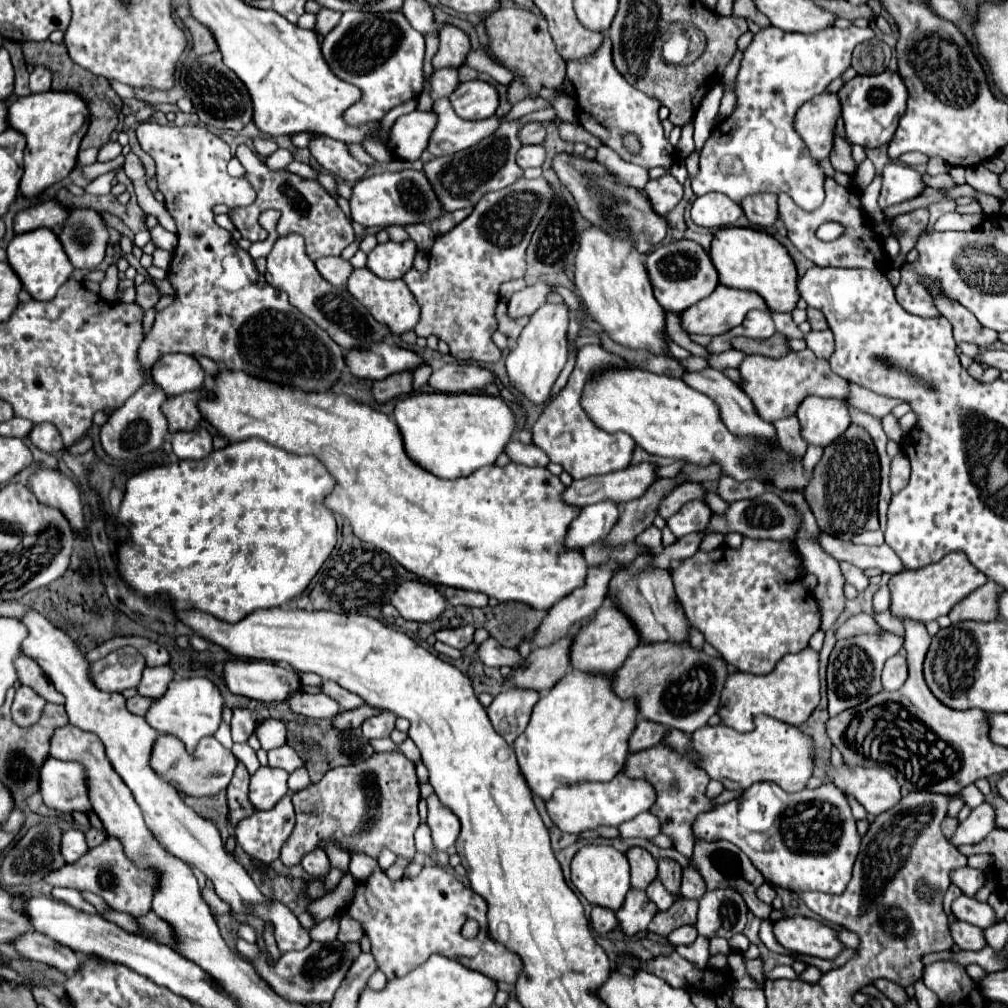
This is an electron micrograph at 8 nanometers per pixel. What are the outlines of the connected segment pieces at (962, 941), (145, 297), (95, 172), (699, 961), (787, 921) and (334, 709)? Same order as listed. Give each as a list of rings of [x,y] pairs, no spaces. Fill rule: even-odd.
[[[963,921],[951,923],[951,935],[953,935],[953,941],[959,945],[959,949],[981,951],[987,947],[983,931],[971,923],[963,923]]]
[[[145,281],[143,285],[137,287],[137,299],[135,299],[135,301],[147,311],[149,307],[153,307],[153,305],[159,301],[159,291],[157,291],[157,287]]]
[[[120,154],[117,158],[109,162],[101,163],[97,161],[91,165],[83,166],[82,174],[85,178],[92,180],[104,173],[121,167],[124,161],[125,156],[123,154]]]
[[[701,935],[695,939],[695,943],[679,945],[679,947],[675,947],[675,951],[681,957],[685,957],[687,961],[695,963],[699,969],[705,969],[707,963],[709,963],[709,957],[711,957],[711,953],[709,953],[709,939],[701,937]]]
[[[801,915],[779,919],[773,923],[773,933],[777,941],[793,953],[835,959],[845,949],[833,927]]]
[[[293,693],[287,701],[295,713],[301,713],[311,719],[333,719],[333,715],[341,713],[339,703],[335,703],[331,697],[317,693]]]

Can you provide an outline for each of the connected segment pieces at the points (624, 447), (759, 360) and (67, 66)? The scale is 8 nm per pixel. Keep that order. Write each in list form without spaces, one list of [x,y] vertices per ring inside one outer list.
[[[585,345],[581,347],[577,355],[577,365],[561,393],[549,403],[549,407],[543,411],[539,421],[533,425],[533,443],[547,451],[549,459],[553,463],[563,465],[567,473],[571,473],[573,479],[583,479],[589,475],[605,475],[611,471],[625,469],[631,463],[631,453],[635,449],[635,441],[627,433],[605,433],[601,431],[581,409],[579,397],[583,391],[585,381],[591,373],[603,369],[603,367],[629,367],[623,359],[607,353],[599,345]]]
[[[811,349],[803,351],[789,351],[785,357],[767,359],[763,355],[747,355],[745,361],[739,365],[743,383],[739,385],[757,407],[759,415],[773,423],[775,419],[783,419],[787,415],[795,415],[799,403],[805,397],[833,397],[833,399],[849,399],[849,383],[835,375],[827,363],[827,359],[815,357]]]
[[[25,41],[23,43],[23,55],[25,55],[25,61],[29,65],[35,65],[35,67],[37,65],[45,65],[45,67],[49,67],[49,71],[53,73],[51,91],[75,91],[77,95],[81,95],[87,101],[87,107],[89,107],[89,113],[91,113],[91,121],[89,121],[89,131],[87,131],[87,135],[81,141],[81,149],[101,147],[103,143],[107,143],[109,137],[111,137],[111,133],[113,133],[113,129],[119,123],[119,117],[117,115],[123,109],[121,97],[111,89],[111,85],[107,83],[107,79],[101,79],[101,77],[85,71],[83,67],[75,65],[69,59],[63,43],[51,43],[51,41],[35,43],[35,41]]]

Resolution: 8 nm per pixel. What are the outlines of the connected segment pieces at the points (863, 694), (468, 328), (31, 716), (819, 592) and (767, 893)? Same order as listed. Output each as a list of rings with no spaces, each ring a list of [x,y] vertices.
[[[885,631],[881,635],[859,635],[851,639],[841,639],[835,643],[829,667],[827,667],[827,695],[829,695],[829,715],[837,715],[849,707],[861,705],[871,695],[879,693],[881,669],[889,657],[893,657],[903,645],[903,639]]]
[[[521,177],[507,189],[483,195],[463,223],[439,235],[431,249],[429,271],[419,273],[413,269],[403,275],[421,307],[415,333],[419,337],[437,335],[447,341],[451,355],[457,359],[483,363],[499,361],[501,349],[491,339],[497,329],[495,305],[499,301],[499,285],[525,275],[525,249],[553,199],[555,193],[545,177]]]
[[[19,687],[11,705],[11,717],[15,719],[15,725],[19,727],[31,727],[39,721],[39,715],[43,713],[43,707],[47,705],[45,699],[39,699],[31,687]]]
[[[765,483],[767,491],[775,491],[777,495],[783,495],[783,499],[787,499],[787,503],[795,503],[795,507],[799,507],[799,511],[803,511],[803,531],[799,531],[799,539],[795,541],[795,547],[803,559],[803,567],[807,573],[813,573],[819,583],[817,587],[813,589],[813,597],[819,605],[819,611],[821,611],[821,627],[823,631],[817,631],[813,637],[811,637],[811,643],[809,647],[813,647],[815,651],[821,651],[823,647],[823,639],[825,639],[825,631],[831,629],[834,626],[839,613],[844,610],[845,607],[845,595],[843,591],[843,577],[841,577],[841,569],[839,569],[839,563],[837,559],[831,559],[831,555],[827,555],[821,547],[819,547],[819,525],[815,523],[815,517],[811,515],[811,509],[807,507],[807,499],[803,495],[803,491],[779,491],[779,487],[775,487],[773,483]]]
[[[763,883],[763,885],[757,889],[757,897],[759,897],[763,903],[771,905],[771,901],[777,897],[775,887],[773,887],[773,885],[769,885],[769,883]]]

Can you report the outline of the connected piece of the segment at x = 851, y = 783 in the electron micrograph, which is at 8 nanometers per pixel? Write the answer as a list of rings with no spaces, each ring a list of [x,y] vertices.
[[[831,767],[833,783],[843,791],[855,795],[855,799],[871,813],[879,815],[895,807],[901,799],[897,779],[883,769],[841,769]]]

